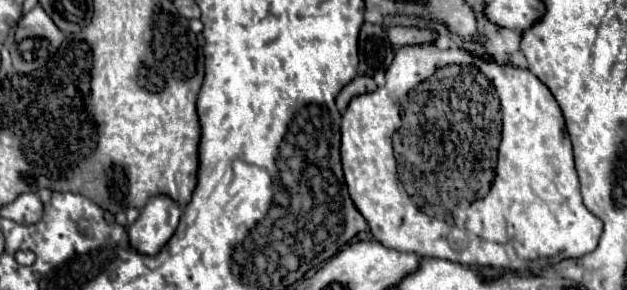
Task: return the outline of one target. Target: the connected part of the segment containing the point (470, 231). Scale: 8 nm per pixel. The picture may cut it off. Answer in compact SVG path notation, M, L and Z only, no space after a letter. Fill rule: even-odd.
M422 44L422 46L404 46L404 48L400 48L400 50L398 50L398 52L396 52L396 56L394 56L394 62L392 62L392 64L390 64L390 68L388 68L388 70L386 70L386 84L384 84L384 86L382 86L382 88L376 88L376 90L374 90L374 92L368 92L368 94L360 94L360 96L356 96L356 98L352 98L352 100L350 100L350 104L348 104L348 108L346 108L346 110L344 110L344 114L342 114L342 124L340 124L340 132L342 132L342 140L340 140L340 160L342 160L342 172L344 172L344 180L346 180L346 186L348 186L348 194L350 194L350 198L352 198L352 202L354 202L354 206L356 206L356 208L358 208L358 212L360 212L360 214L362 214L362 216L364 216L364 218L366 218L366 222L368 222L368 228L370 228L370 232L372 232L372 236L374 236L374 238L376 238L376 240L378 240L378 242L380 242L380 244L384 244L384 246L386 246L386 248L392 248L392 250L398 250L398 252L412 252L412 254L418 254L418 256L432 256L432 258L444 258L444 260L452 260L452 262L460 262L460 264L468 264L468 266L494 266L494 268L512 268L512 270L518 270L518 272L542 272L542 270L546 270L546 268L552 268L552 266L556 266L556 264L558 264L558 262L562 262L562 260L566 260L566 258L582 258L582 256L586 256L586 254L590 254L590 252L594 252L594 250L596 250L596 246L598 246L598 238L600 238L600 234L602 234L602 228L604 228L604 224L602 224L602 220L600 220L600 218L598 218L598 216L594 216L594 214L592 214L592 212L590 212L590 210L588 210L588 208L586 208L586 206L584 206L584 204L582 204L582 202L580 202L580 184L578 184L578 176L576 176L576 170L574 170L574 160L572 160L572 146L570 146L570 138L568 138L568 132L566 132L566 126L564 126L564 118L562 118L562 114L560 114L560 108L558 108L558 106L556 106L556 100L554 100L554 98L552 98L552 94L550 94L550 90L548 90L548 88L546 88L546 86L544 86L544 84L542 84L542 82L540 82L540 80L538 80L538 78L536 78L536 76L534 76L534 74L532 74L532 72L528 72L528 70L522 70L522 68L516 68L516 66L508 66L508 64L502 64L502 66L500 66L500 64L496 64L496 62L488 62L488 60L480 60L480 58L474 58L474 56L470 56L470 54L466 54L466 52L464 52L464 50L460 50L460 48L448 48L448 50L438 50L438 48L436 48L436 46L428 46L428 44ZM448 64L464 64L464 66L468 66L468 64L476 64L476 66L478 66L478 68L480 68L480 70L482 70L482 74L484 74L484 76L486 76L486 78L488 78L488 80L490 80L490 82L492 82L492 84L494 84L494 88L496 88L496 92L498 92L498 98L500 98L500 104L502 104L502 126L504 126L504 128L502 128L502 142L500 142L500 146L499 146L499 148L498 148L498 158L497 158L497 165L496 165L496 182L494 182L494 184L492 184L492 194L488 194L488 198L482 198L482 200L480 200L480 202L472 202L472 203L471 203L471 204L470 204L470 202L452 202L452 194L448 194L448 202L446 202L446 218L432 218L432 216L428 216L428 214L424 214L424 212L422 212L422 210L420 210L420 208L418 208L418 206L414 206L414 204L412 204L412 199L411 199L411 198L410 198L410 196L408 196L408 193L407 193L407 192L406 192L406 190L405 190L405 188L404 188L404 186L402 186L402 183L401 183L401 182L400 182L400 180L399 180L399 177L398 177L398 174L397 174L397 173L398 173L398 172L397 172L397 162L396 162L396 159L395 159L395 155L394 155L394 151L393 151L393 146L392 146L392 136L393 136L393 134L394 134L394 132L396 132L396 130L398 130L398 128L400 128L400 124L402 124L402 120L400 120L400 94L402 94L402 92L406 92L406 88L414 88L414 86L416 86L416 84L420 84L420 82L422 82L422 80L426 80L426 78L430 78L430 76L432 76L432 74L434 74L434 72L436 72L436 70L438 70L438 68L444 68L444 66L448 66Z

